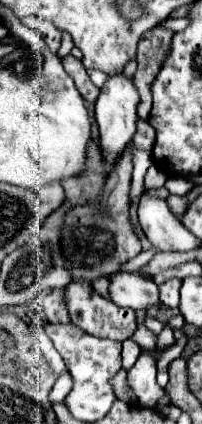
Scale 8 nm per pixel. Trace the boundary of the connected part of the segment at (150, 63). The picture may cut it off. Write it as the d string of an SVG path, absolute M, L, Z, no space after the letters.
M157 24L149 32L145 32L139 40L139 46L137 46L137 64L139 66L137 66L133 80L141 94L139 118L143 118L143 120L147 120L147 116L151 112L151 84L171 50L173 34L175 32Z

